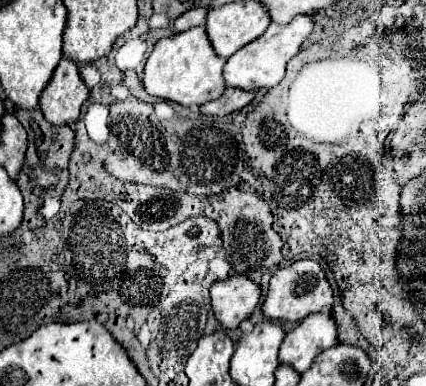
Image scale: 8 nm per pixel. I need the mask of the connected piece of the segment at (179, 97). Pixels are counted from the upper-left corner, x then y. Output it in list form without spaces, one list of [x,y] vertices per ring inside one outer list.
[[[192,27],[184,33],[174,33],[170,37],[160,39],[150,53],[144,67],[144,87],[150,95],[162,97],[166,101],[174,101],[178,105],[202,105],[204,101],[212,101],[220,97],[226,89],[222,77],[224,59],[216,57],[212,43],[208,41],[204,27]]]

